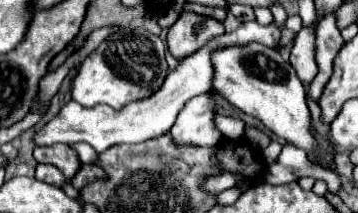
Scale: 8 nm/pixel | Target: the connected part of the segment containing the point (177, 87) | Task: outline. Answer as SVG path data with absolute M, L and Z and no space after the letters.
M243 22L235 32L215 38L205 48L191 54L189 58L183 58L181 64L167 74L163 86L151 98L131 102L123 110L113 110L111 106L105 106L105 104L99 104L93 108L83 108L81 104L71 100L61 108L61 112L53 120L49 120L41 130L35 132L33 142L35 142L35 146L53 146L53 144L73 146L77 142L87 142L97 152L103 152L115 144L141 144L145 140L159 138L159 136L167 134L169 128L175 124L175 118L183 110L187 100L191 100L193 96L205 94L205 90L207 92L211 90L211 72L213 72L211 50L215 50L219 46L233 46L233 44L247 44L247 42L261 42L269 48L277 48L277 42L279 42L277 24L261 26L257 22Z

